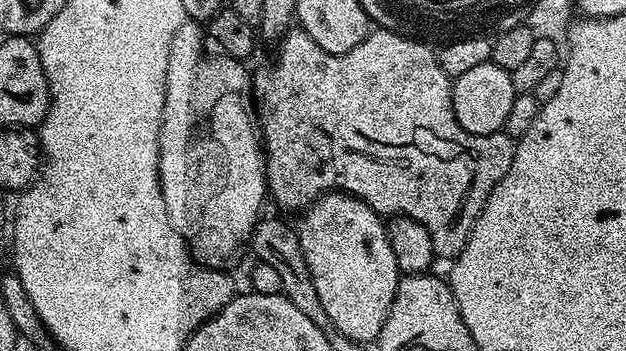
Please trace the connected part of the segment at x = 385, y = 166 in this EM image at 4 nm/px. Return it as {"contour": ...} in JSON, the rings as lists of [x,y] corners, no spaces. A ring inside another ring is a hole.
{"contour":[[[293,26],[286,35],[280,37],[278,47],[280,49],[276,52],[276,64],[254,72],[254,104],[258,109],[258,124],[262,129],[262,143],[266,149],[268,191],[271,199],[276,199],[277,206],[304,210],[325,192],[346,192],[349,196],[356,196],[366,202],[366,206],[370,206],[382,218],[407,218],[430,230],[432,250],[437,257],[455,258],[463,252],[469,236],[472,235],[474,222],[479,220],[481,210],[488,203],[490,190],[494,190],[498,182],[504,180],[505,174],[512,170],[512,159],[517,149],[513,137],[507,136],[503,130],[489,136],[479,136],[462,130],[454,114],[453,77],[448,76],[446,70],[442,70],[439,55],[429,45],[400,36],[396,32],[372,30],[364,41],[354,46],[354,50],[346,54],[330,54],[322,50],[322,46],[318,46],[318,42],[314,42],[314,38],[310,38],[310,34],[306,34],[303,28]]]}

